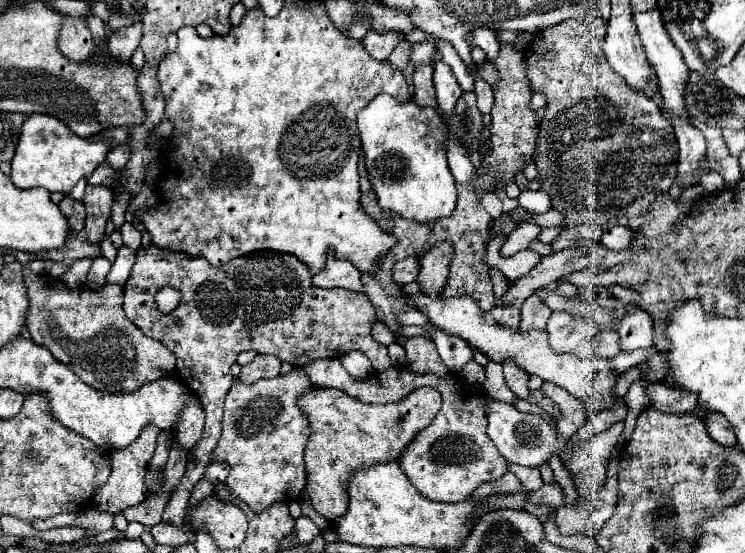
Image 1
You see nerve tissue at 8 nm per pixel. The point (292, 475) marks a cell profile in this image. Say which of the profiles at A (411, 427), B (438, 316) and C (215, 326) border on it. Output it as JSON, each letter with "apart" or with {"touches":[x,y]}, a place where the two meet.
{"A":{"touches":[308,435]},"B":"apart","C":{"touches":[221,420]}}

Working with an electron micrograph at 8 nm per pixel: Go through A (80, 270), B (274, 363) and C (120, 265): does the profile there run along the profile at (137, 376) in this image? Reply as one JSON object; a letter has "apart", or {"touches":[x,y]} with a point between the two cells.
{"A":{"touches":[68,286]},"B":"apart","C":{"touches":[114,283]}}

